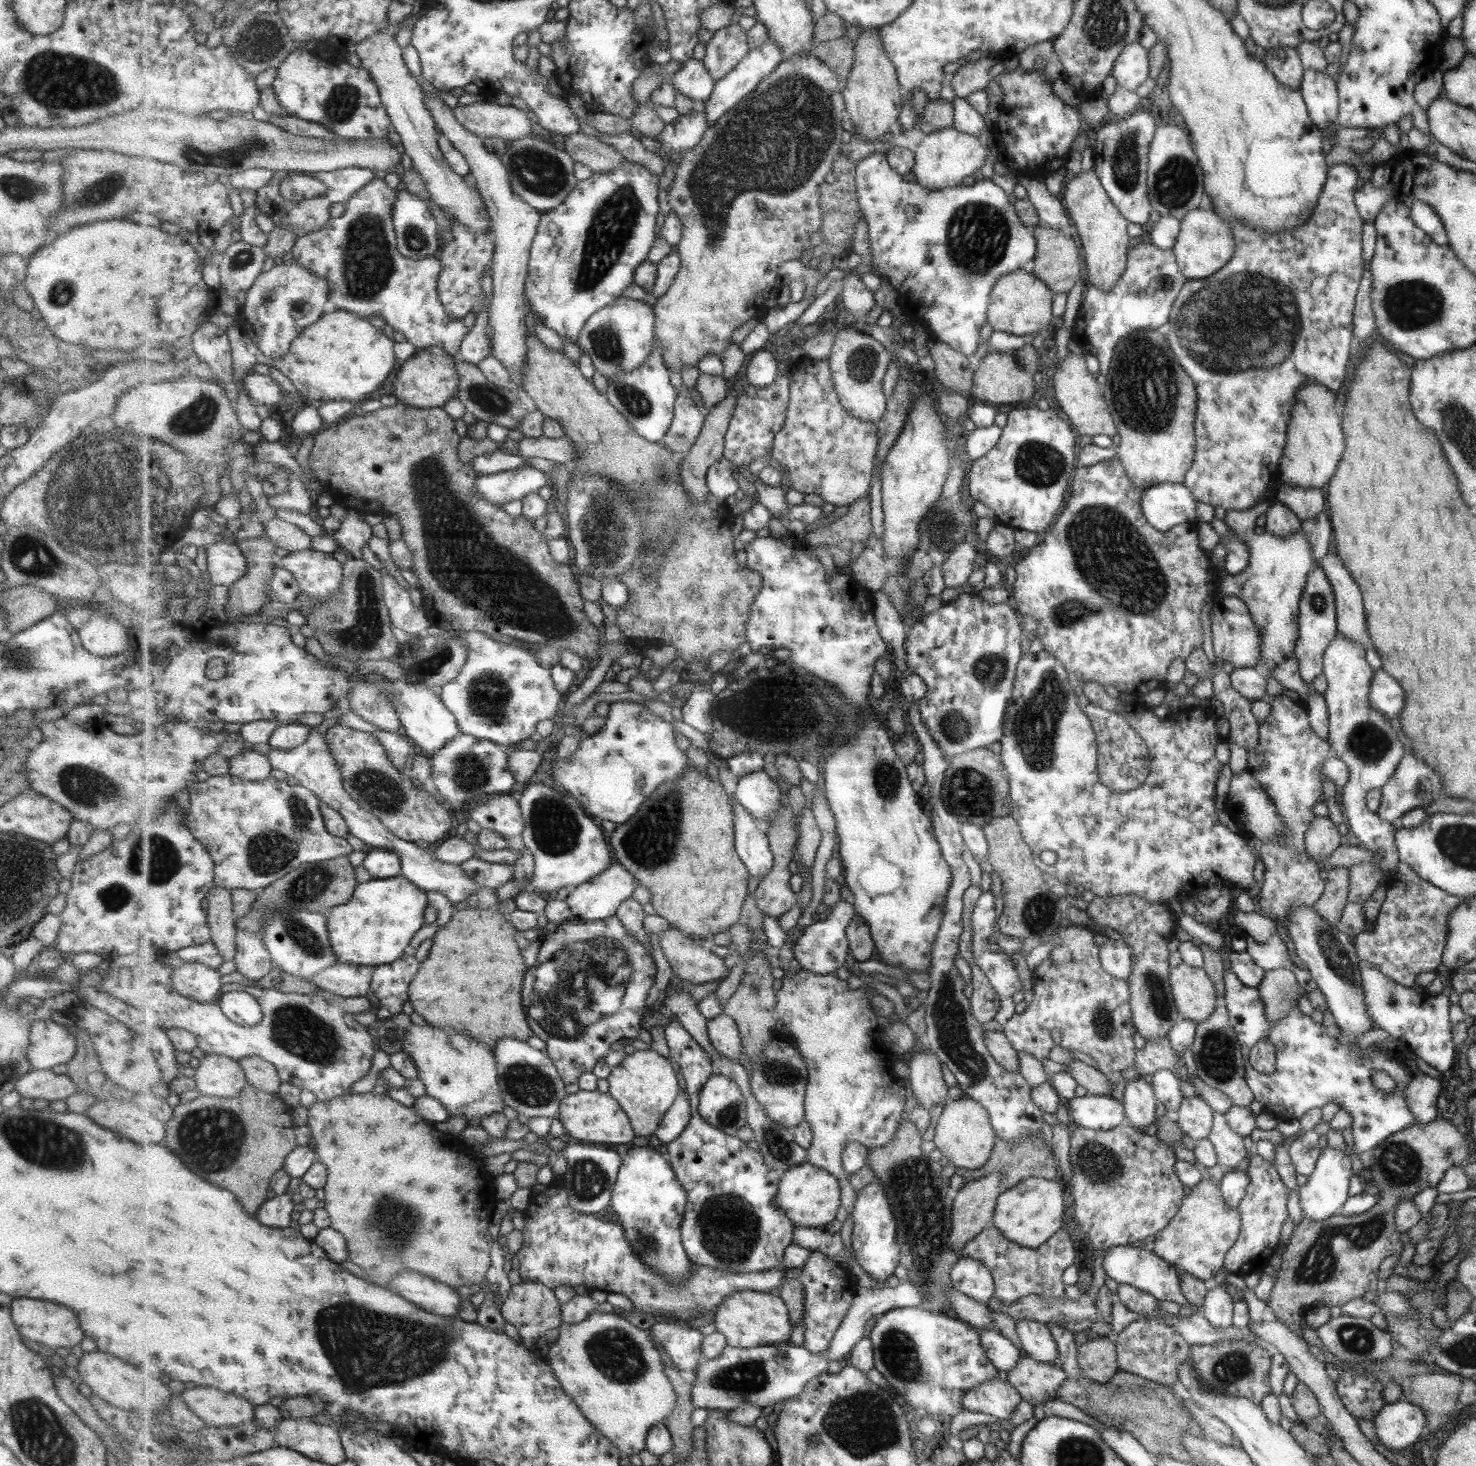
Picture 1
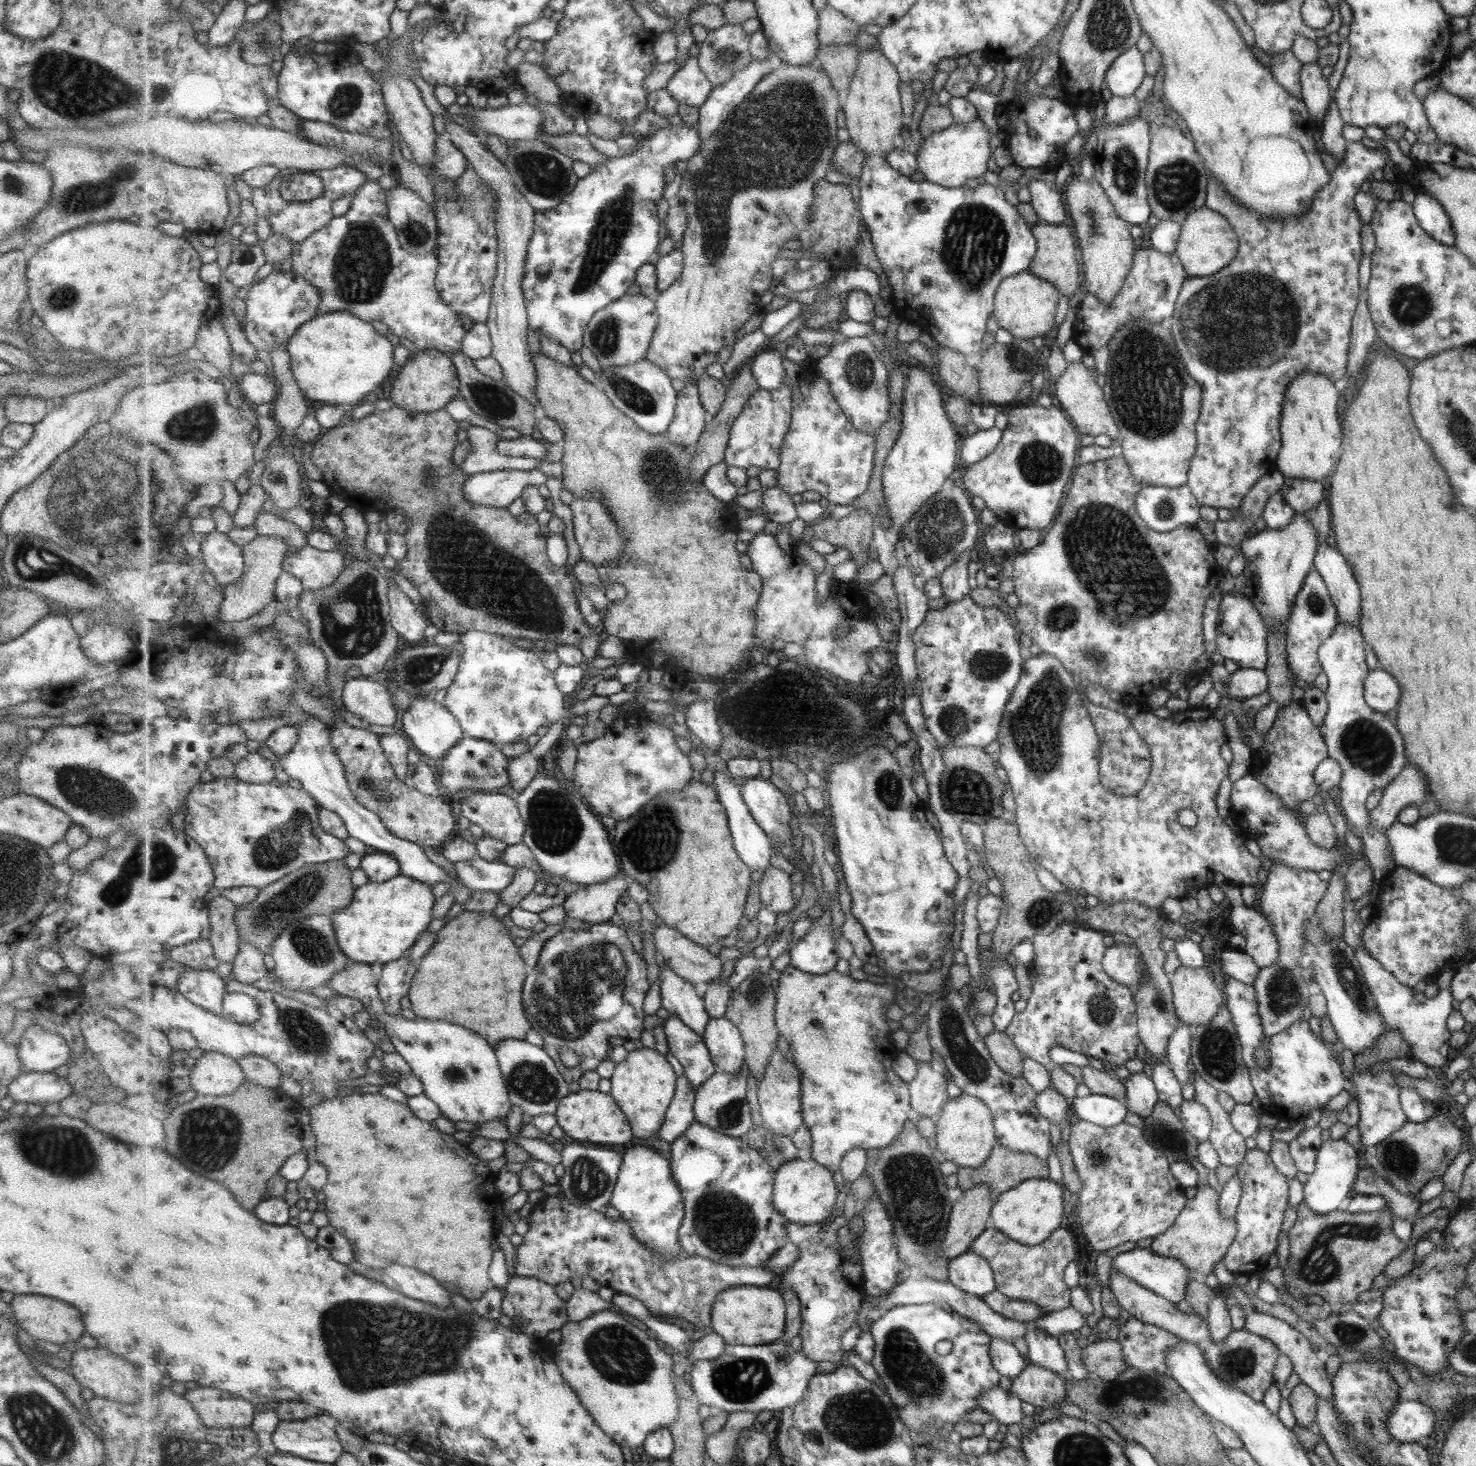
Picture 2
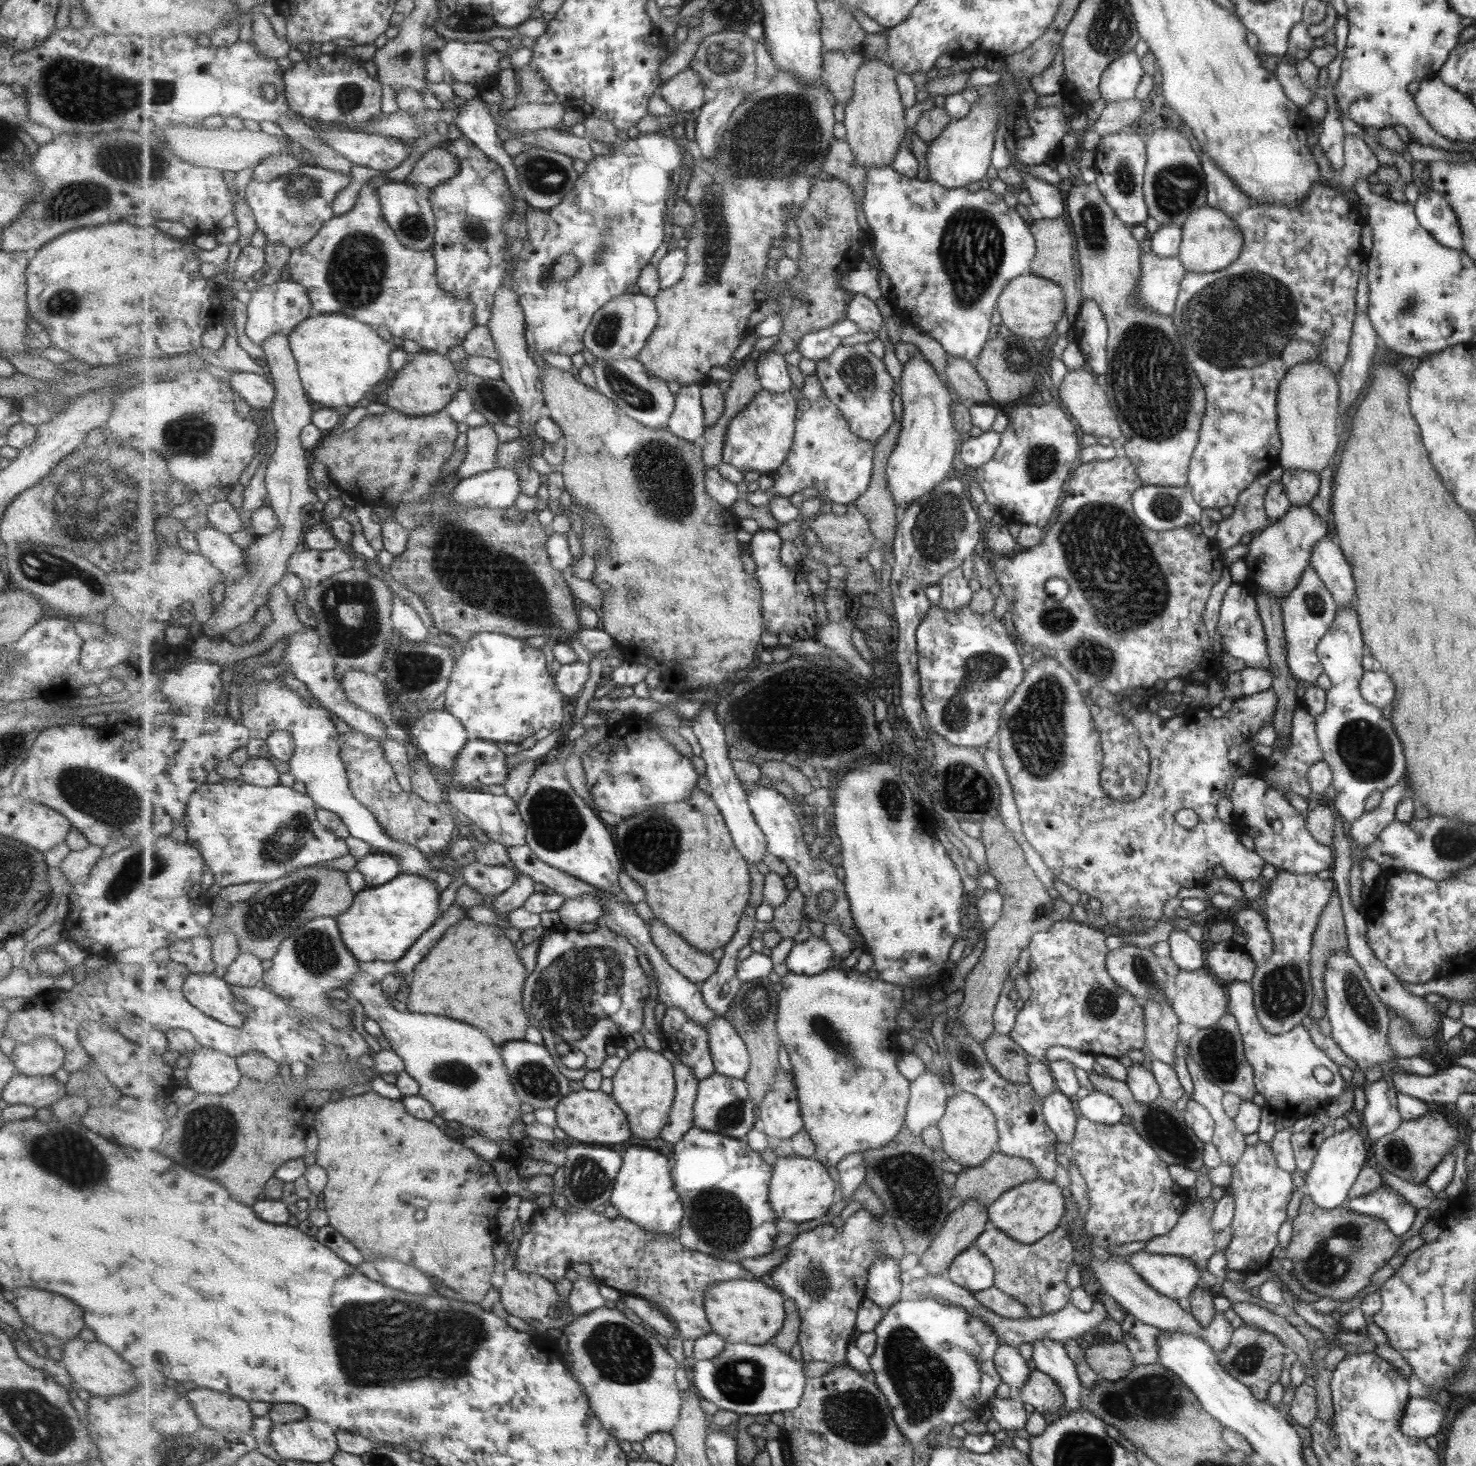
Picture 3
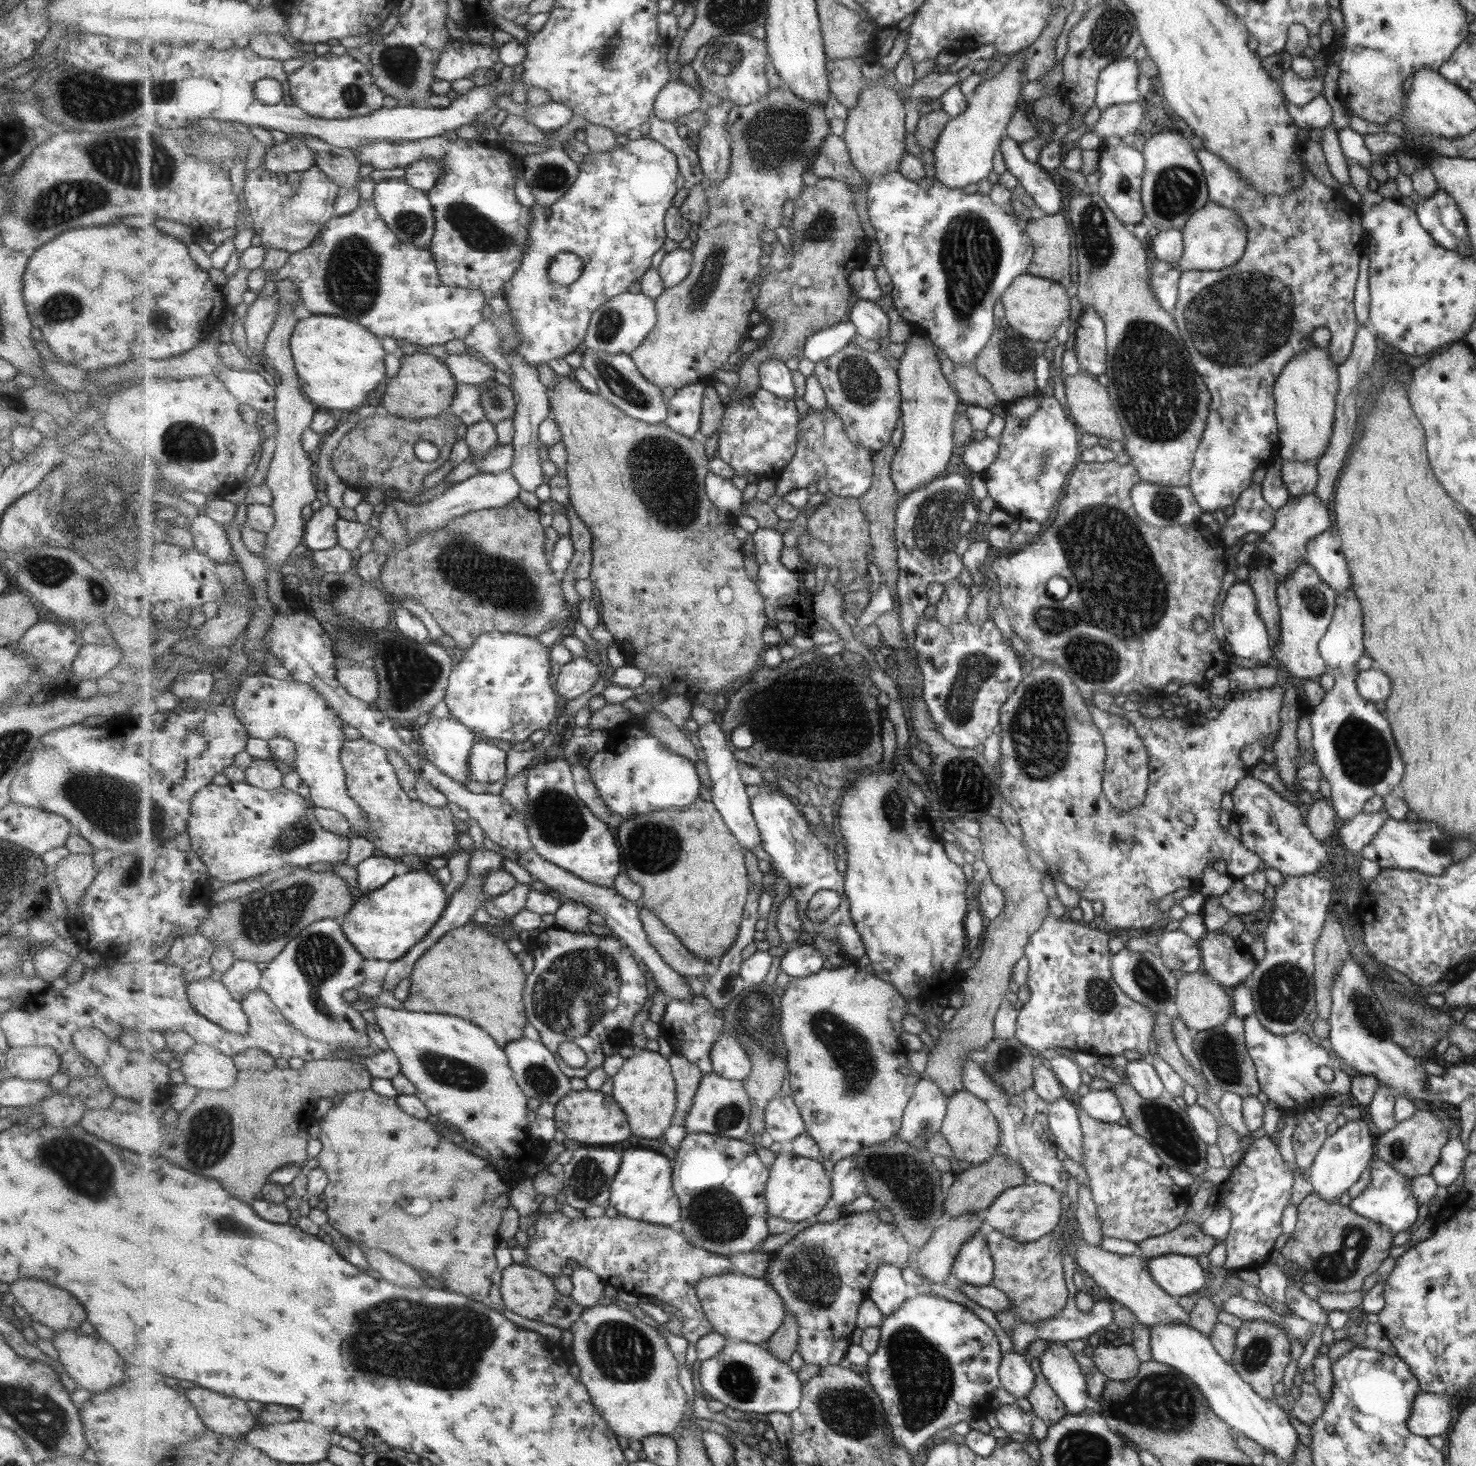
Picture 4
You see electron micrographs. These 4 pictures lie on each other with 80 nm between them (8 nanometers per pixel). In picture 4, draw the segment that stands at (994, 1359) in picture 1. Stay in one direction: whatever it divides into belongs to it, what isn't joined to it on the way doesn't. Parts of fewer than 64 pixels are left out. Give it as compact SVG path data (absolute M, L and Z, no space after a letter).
M1015 1352L1001 1355L999 1371L1000 1387L1005 1389L1012 1397L1025 1398L1029 1395L1029 1391L1033 1390L1033 1382L1035 1382L1035 1374L1029 1368L1029 1364L1023 1360L1023 1356L1019 1356Z

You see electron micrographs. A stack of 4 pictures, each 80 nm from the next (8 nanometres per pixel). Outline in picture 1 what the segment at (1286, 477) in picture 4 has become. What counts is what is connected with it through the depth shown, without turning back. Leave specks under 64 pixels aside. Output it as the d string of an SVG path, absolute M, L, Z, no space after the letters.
M1281 483L1273 498L1289 507L1301 521L1315 517L1325 506L1325 498L1319 488L1291 487Z

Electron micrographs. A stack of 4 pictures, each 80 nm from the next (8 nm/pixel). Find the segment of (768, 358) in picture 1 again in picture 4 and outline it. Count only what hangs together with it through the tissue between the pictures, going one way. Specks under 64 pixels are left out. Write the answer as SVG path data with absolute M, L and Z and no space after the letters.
M771 360L761 366L761 384L764 390L775 394L779 399L794 401L797 398L793 372L785 362Z

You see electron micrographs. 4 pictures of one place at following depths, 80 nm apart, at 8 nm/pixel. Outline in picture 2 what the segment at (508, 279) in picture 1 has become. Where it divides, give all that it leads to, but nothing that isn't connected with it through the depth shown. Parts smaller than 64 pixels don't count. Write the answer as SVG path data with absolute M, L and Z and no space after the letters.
M445 119L445 135L454 142L454 145L465 154L468 164L484 178L484 181L498 194L495 218L500 240L500 260L498 260L498 275L494 286L494 295L488 327L493 341L493 357L499 362L504 372L506 383L517 395L537 405L535 389L537 389L537 368L533 362L533 354L529 350L528 308L523 292L523 277L525 261L531 237L535 230L536 208L525 198L517 188L513 175L503 162L497 159L482 144L480 138L469 132L458 122Z

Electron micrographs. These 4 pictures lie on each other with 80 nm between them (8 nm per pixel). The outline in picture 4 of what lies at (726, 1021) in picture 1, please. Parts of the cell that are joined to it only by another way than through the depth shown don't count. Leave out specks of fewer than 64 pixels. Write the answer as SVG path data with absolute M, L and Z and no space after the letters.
M728 1032L717 1039L711 1058L714 1072L729 1080L744 1081L752 1073L747 1051Z

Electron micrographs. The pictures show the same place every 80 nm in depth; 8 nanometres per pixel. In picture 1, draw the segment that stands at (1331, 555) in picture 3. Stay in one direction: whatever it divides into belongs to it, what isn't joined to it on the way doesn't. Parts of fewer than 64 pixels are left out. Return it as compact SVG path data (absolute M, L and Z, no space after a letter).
M1325 555L1316 564L1331 583L1336 607L1336 636L1363 645L1369 642L1368 626L1361 608L1361 592L1342 560Z

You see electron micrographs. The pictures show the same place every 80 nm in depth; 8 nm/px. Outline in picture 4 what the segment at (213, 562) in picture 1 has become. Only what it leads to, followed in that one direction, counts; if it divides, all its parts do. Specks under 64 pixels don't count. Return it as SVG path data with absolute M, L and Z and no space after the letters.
M197 515L190 519L188 527L194 536L194 546L203 554L217 559L220 563L234 561L233 550L223 524L209 515Z

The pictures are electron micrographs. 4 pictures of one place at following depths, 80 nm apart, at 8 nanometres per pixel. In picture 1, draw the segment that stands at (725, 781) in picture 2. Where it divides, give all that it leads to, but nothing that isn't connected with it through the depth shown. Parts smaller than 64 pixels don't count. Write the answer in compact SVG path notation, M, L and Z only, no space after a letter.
M732 795L732 805L736 811L737 846L741 861L748 867L749 874L762 881L774 868L774 853L772 852L767 831L769 825L757 820L746 806Z

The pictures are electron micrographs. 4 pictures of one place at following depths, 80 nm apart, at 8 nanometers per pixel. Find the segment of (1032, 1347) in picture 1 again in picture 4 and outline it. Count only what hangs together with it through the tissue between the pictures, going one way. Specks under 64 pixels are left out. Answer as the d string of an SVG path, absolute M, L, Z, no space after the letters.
M1049 1343L1037 1358L1041 1375L1070 1414L1079 1414L1090 1406L1088 1386L1080 1366L1064 1345Z

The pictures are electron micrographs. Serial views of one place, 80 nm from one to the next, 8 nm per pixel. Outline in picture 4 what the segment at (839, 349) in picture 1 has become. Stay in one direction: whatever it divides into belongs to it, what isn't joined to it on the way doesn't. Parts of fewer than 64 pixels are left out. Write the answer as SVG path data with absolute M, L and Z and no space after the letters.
M854 344L843 348L828 360L816 364L815 376L823 386L828 406L841 417L851 442L880 452L902 419L903 399L898 370L882 352L864 350Z

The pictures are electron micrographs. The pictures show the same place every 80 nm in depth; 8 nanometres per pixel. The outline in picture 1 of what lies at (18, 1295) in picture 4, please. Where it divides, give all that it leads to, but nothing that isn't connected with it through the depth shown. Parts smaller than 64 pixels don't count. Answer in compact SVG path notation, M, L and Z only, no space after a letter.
M17 1297L12 1298L8 1310L13 1326L17 1329L18 1334L46 1348L71 1348L76 1344L80 1344L84 1338L73 1310L69 1310L69 1308L61 1306L61 1304L55 1304L53 1301Z

